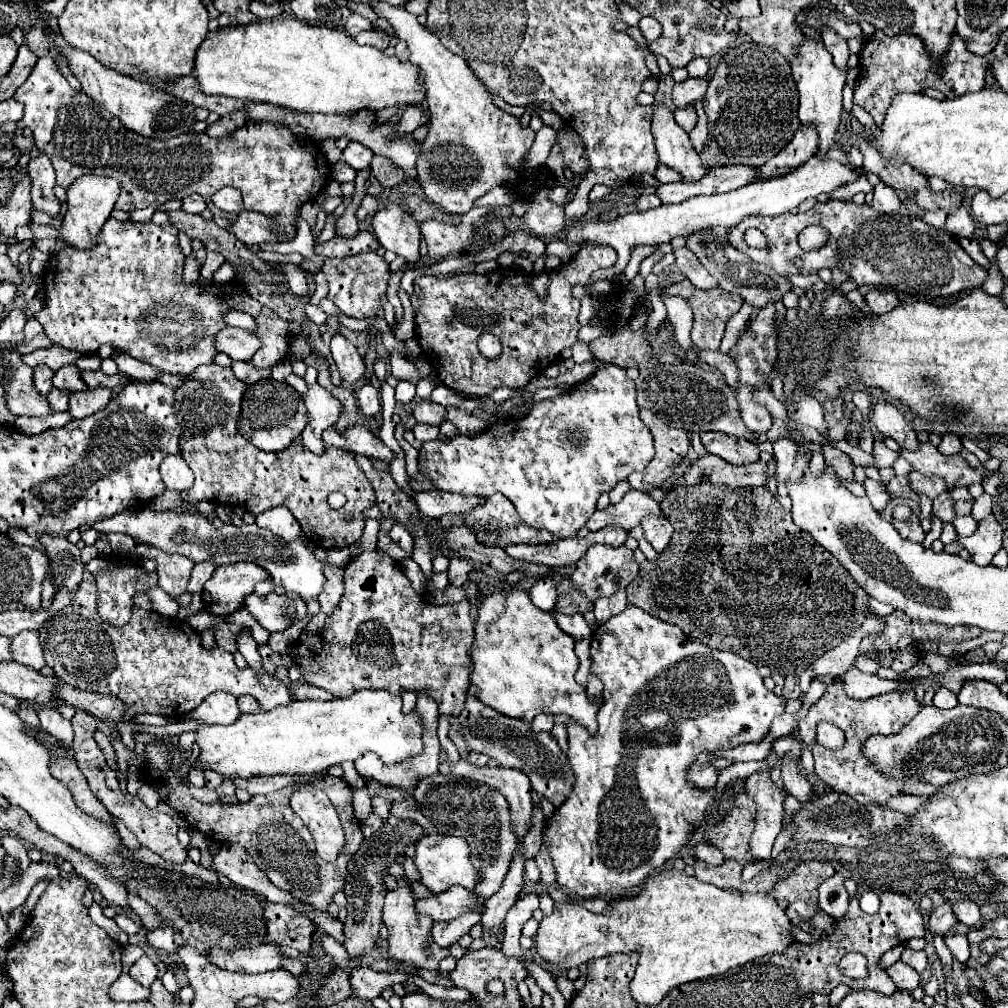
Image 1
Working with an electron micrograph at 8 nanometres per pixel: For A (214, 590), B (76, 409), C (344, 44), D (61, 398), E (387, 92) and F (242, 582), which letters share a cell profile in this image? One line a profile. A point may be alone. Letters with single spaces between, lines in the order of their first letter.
A F
B
C E
D

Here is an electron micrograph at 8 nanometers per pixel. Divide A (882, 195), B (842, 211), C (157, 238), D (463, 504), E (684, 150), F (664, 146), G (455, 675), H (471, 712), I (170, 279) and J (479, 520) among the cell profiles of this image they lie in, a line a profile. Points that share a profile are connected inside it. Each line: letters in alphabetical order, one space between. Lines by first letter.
A
B
C I
D
E F
G
H
J

